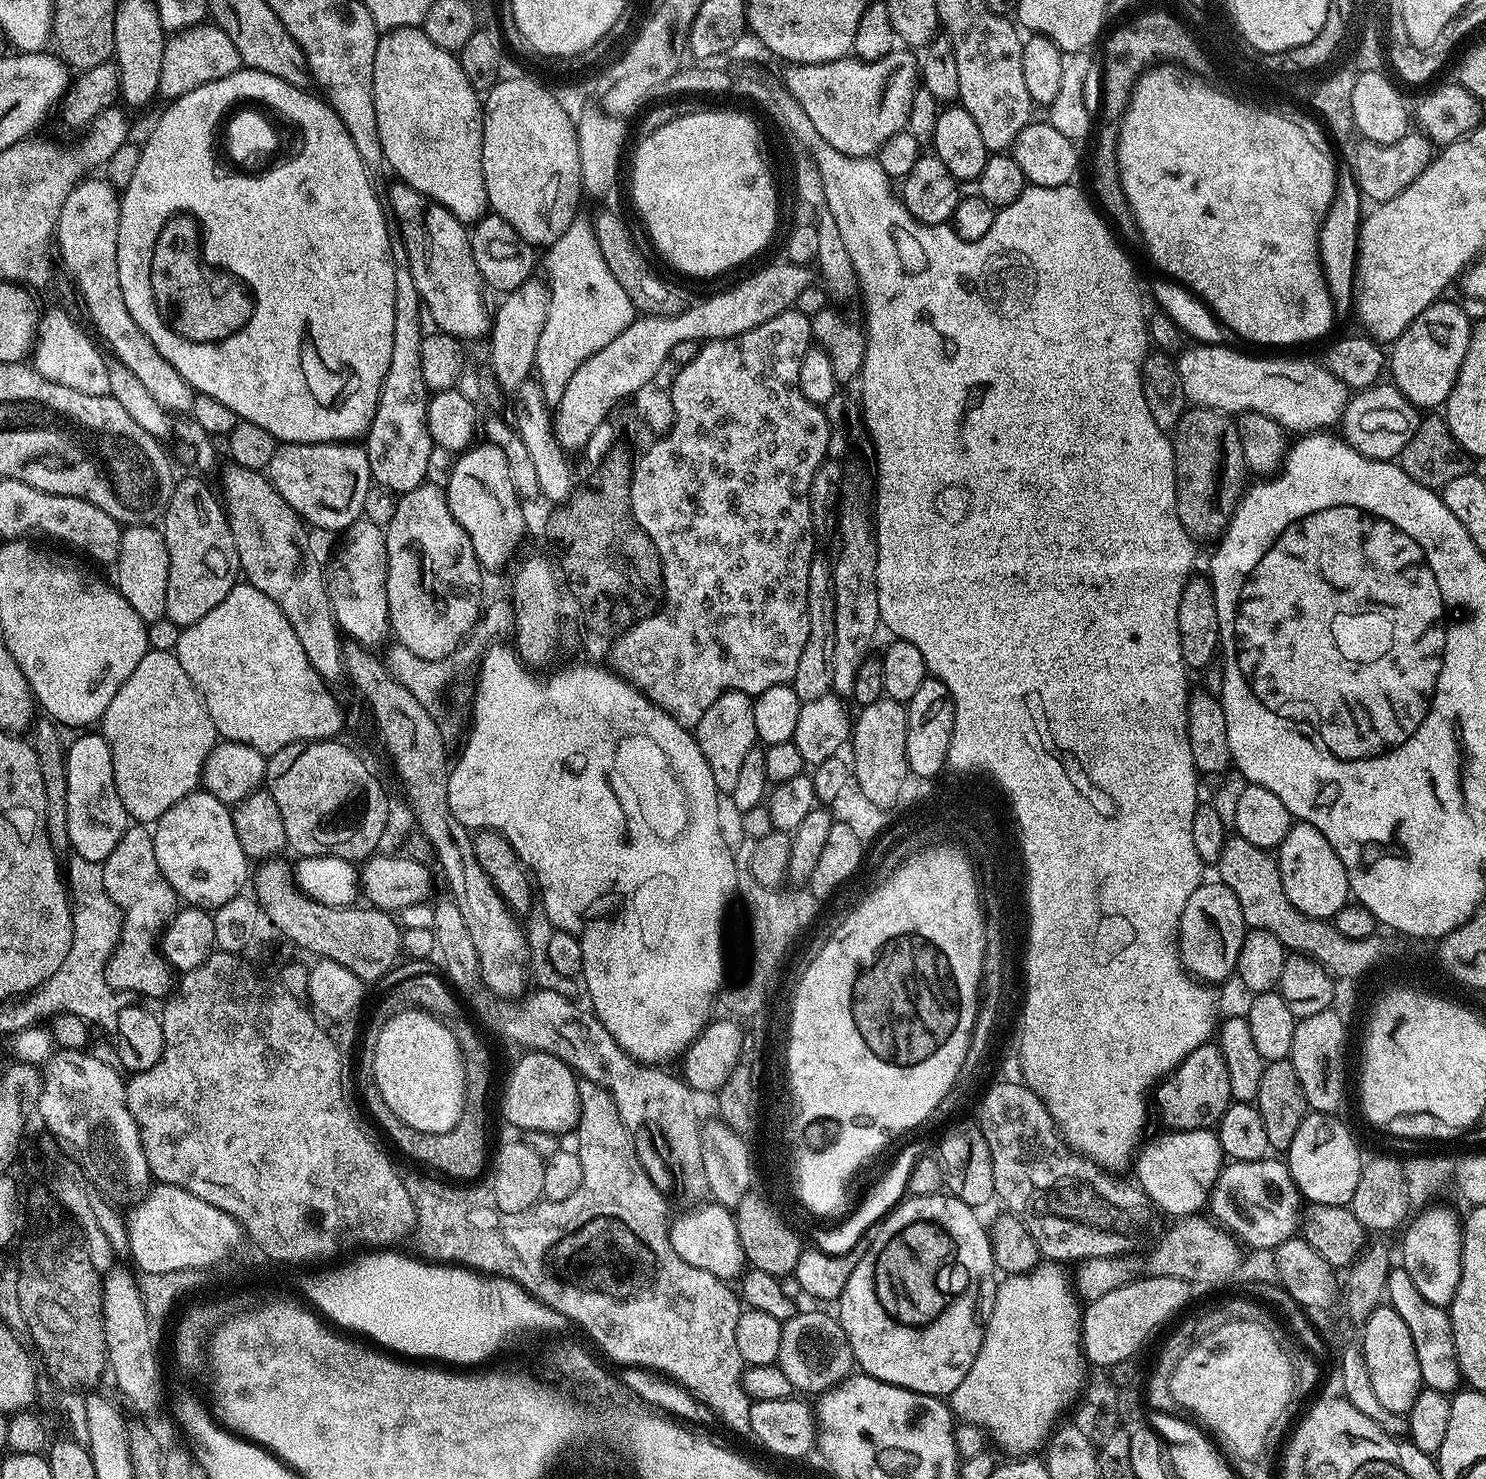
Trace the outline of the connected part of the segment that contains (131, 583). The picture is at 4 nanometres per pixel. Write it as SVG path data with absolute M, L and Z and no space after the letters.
M134 524L125 527L120 534L120 556L114 565L114 571L120 575L118 587L138 610L138 614L145 622L165 619L166 590L168 589L168 575L170 574L170 554L166 550L163 531L151 524Z

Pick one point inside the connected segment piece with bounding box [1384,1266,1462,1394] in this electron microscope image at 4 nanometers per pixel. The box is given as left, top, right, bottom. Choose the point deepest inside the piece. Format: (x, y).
(1431, 1327)

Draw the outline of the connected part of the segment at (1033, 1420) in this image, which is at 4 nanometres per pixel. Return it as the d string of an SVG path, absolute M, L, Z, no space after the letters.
M1041 1262L1037 1264L1035 1271L1029 1273L1029 1281L1036 1284L1024 1284L1028 1282L1008 1282L1012 1284L1001 1283L996 1290L994 1298L994 1306L990 1310L990 1318L988 1324L984 1328L984 1341L978 1350L978 1358L974 1358L974 1366L970 1366L970 1374L966 1374L966 1378L962 1378L962 1382L958 1382L958 1386L953 1390L950 1397L950 1407L957 1417L960 1416L964 1420L969 1420L972 1424L981 1424L984 1428L989 1428L1006 1447L1012 1451L1012 1454L1028 1454L1050 1436L1051 1422L1056 1415L1059 1403L1065 1401L1065 1396L1073 1396L1075 1394L1074 1381L1078 1378L1078 1360L1082 1356L1082 1341L1080 1338L1080 1330L1082 1327L1082 1304L1078 1299L1070 1280L1064 1277L1064 1272L1059 1263Z

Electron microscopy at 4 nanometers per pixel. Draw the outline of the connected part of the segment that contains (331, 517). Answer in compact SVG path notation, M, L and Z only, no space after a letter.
M356 442L335 444L285 444L277 447L266 475L282 498L313 529L346 530L365 515L368 487L373 487L368 449Z

